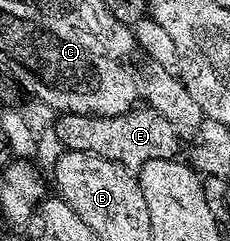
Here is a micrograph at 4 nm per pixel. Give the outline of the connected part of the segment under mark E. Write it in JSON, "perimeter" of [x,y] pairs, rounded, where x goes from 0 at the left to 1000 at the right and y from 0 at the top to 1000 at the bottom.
{"perimeter":[[[583,448],[496,490],[409,473],[265,473],[252,494],[248,573],[278,618],[448,647],[522,689],[557,689],[583,714],[639,680],[639,664],[770,656],[778,639],[770,539],[726,498],[709,498],[691,465],[643,448]]]}

